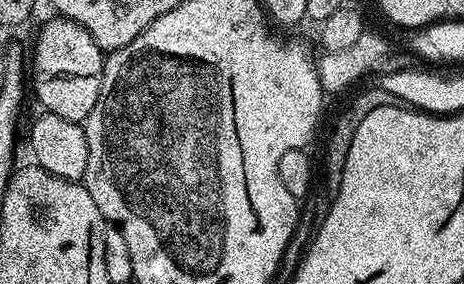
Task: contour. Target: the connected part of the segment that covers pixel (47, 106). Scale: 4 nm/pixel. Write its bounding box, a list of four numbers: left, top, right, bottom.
[32,17,104,123]

